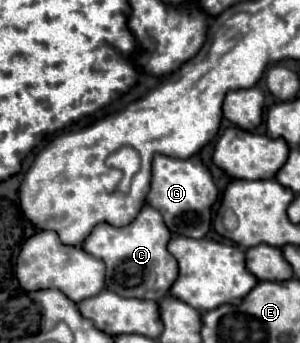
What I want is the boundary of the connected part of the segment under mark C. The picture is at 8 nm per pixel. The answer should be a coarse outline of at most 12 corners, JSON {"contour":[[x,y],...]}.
{"contour":[[145,204],[125,228],[97,224],[83,248],[107,266],[105,286],[161,300],[157,274],[175,258],[161,214]]}

